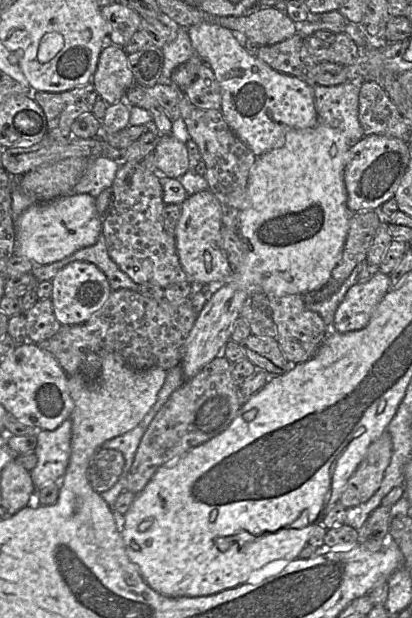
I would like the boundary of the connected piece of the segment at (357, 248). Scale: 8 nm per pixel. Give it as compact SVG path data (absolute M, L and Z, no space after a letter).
M380 208L351 213L342 255L332 271L332 277L321 289L303 294L305 304L325 301L339 290L355 266L365 261L376 230L383 219Z

